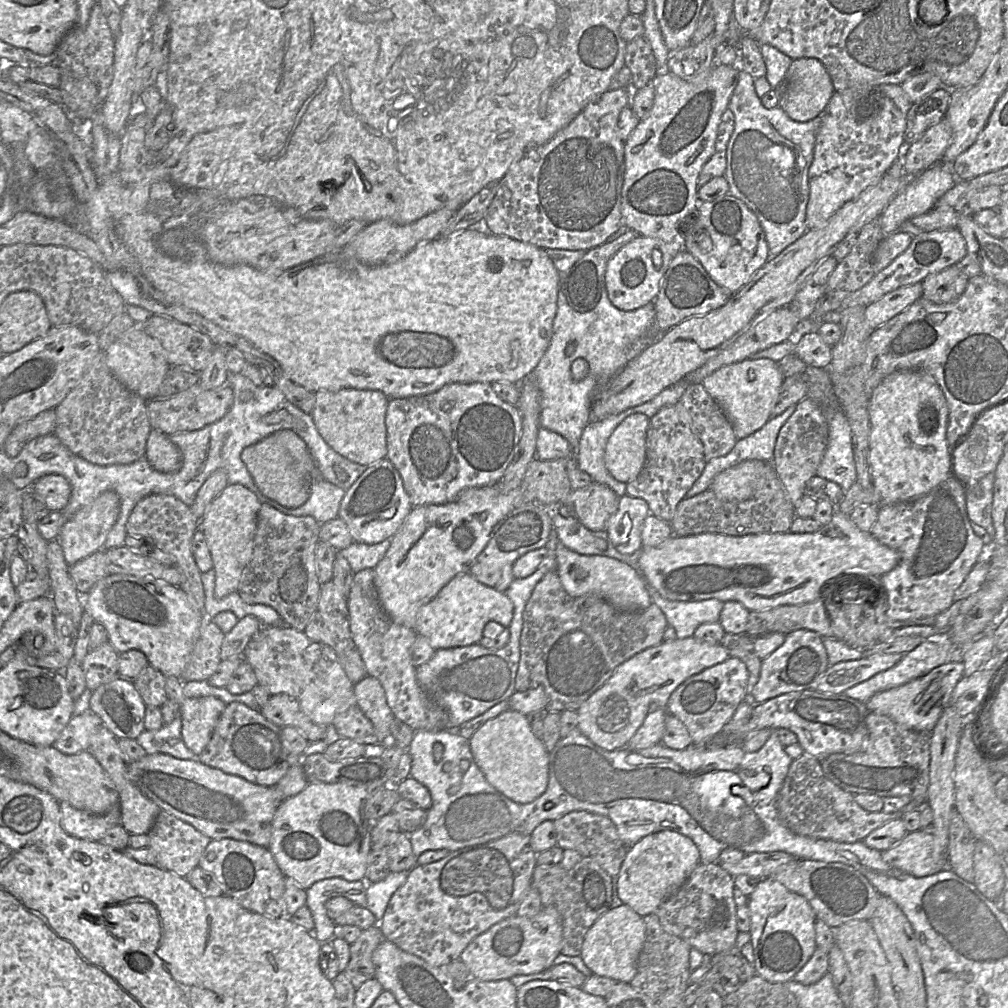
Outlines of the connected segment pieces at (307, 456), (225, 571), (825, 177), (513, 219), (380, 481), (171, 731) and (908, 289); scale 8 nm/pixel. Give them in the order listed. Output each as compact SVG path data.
M290 429L278 430L244 448L241 459L262 494L287 508L304 504L310 496L312 481L318 479L319 471L306 443Z
M228 484L210 503L199 529L210 550L215 571L214 595L217 599L237 592L244 571L251 559L257 517L261 503L257 495L241 484Z
M878 86L834 91L820 114L813 160L808 170L807 230L824 226L846 202L881 180L905 142L906 116Z
M622 88L598 95L548 142L530 147L510 165L485 214L492 235L507 236L543 249L573 251L588 251L608 241L622 226L620 204L625 144L619 136L618 119L622 109L630 107L631 94L632 88Z
M384 458L367 466L346 491L340 503L338 518L347 524L355 542L378 544L394 536L412 509L413 504L404 489L399 472Z
M180 715L159 730L144 730L135 740L147 754L162 753L180 760L195 760L197 756L189 750L181 736Z
M922 282L902 286L885 294L865 309L866 319L872 329L884 325L922 297Z

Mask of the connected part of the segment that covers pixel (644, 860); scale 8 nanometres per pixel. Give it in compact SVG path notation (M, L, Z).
M673 830L651 833L628 847L617 876L618 896L624 905L641 917L655 913L681 887L699 863L699 849L688 836Z

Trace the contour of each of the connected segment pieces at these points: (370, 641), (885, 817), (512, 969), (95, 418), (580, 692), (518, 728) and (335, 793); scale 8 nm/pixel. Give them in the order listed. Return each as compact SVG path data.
M364 569L354 574L347 607L351 635L367 675L377 678L381 683L394 717L414 731L445 729L447 716L431 701L418 682L417 668L412 663L411 649L417 633L413 629L396 624L385 612L375 587L373 569Z
M808 753L793 759L776 797L775 806L779 820L795 834L815 839L854 843L863 841L872 831L884 824L902 819L905 813L921 810L927 805L926 799L912 799L897 812L868 812L856 803L853 794L841 789L825 776L820 762Z
M553 906L542 907L533 917L518 915L506 918L493 925L486 932L474 938L461 953L461 960L468 967L471 977L480 981L498 981L517 975L529 975L550 970L562 949L562 919Z
M99 351L80 382L54 409L56 423L53 434L73 454L96 465L131 464L145 457L147 437L152 430L147 402L124 386L110 371L105 353Z
M548 571L535 586L523 611L515 691L523 692L542 686L547 696L547 712L577 711L584 701L605 684L620 664L661 643L667 626L664 613L653 602L640 612L623 612L597 595L569 595L563 588L557 571Z
M507 710L485 722L468 740L470 751L486 780L510 800L526 804L538 798L549 781L549 752L535 736L525 715Z
M309 782L300 793L285 799L275 812L269 844L269 851L284 876L304 890L327 878L362 880L372 850L371 830L374 823L366 816L366 805L374 791L343 783Z

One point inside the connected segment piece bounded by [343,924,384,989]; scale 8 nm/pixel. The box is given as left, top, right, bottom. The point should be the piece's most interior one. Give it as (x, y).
(360, 968)

